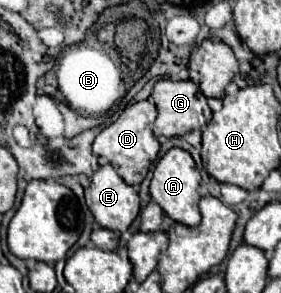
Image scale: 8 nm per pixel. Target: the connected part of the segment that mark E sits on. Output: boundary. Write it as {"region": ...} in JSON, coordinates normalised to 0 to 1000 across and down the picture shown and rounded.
{"region":[[[395,560],[352,567],[352,580],[331,594],[324,628],[299,648],[299,662],[306,696],[338,737],[338,758],[367,778],[388,778],[388,785],[409,785],[409,792],[445,792],[495,730],[495,662],[488,662],[488,648],[473,635],[445,628],[438,608],[409,587],[409,573]]]}

